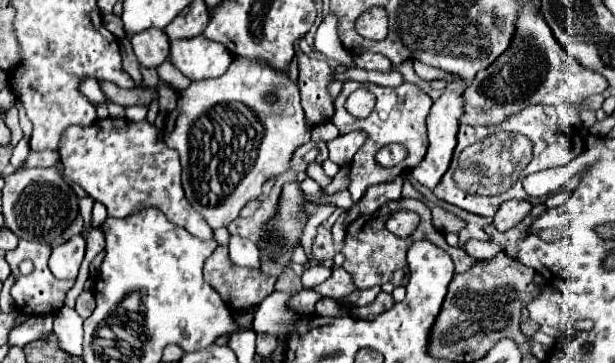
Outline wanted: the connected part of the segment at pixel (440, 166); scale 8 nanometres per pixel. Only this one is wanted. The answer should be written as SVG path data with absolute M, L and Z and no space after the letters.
M444 92L432 104L432 110L430 110L426 120L428 152L426 152L424 160L414 168L414 178L430 190L434 190L434 186L440 182L440 178L444 176L444 172L450 166L452 152L454 152L454 146L456 146L456 132L458 132L458 118L460 116L462 116L462 96L458 96L458 94Z

